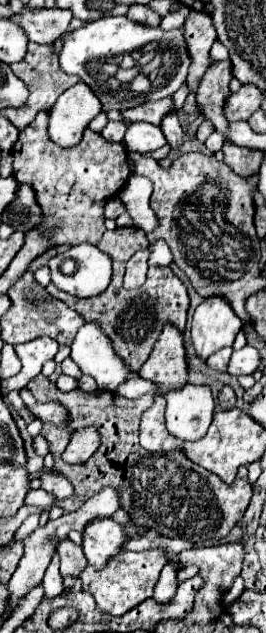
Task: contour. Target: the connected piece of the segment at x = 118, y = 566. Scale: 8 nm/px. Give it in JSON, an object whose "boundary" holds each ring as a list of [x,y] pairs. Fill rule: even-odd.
{"boundary":[[[144,550],[144,552],[120,552],[108,560],[108,564],[102,570],[96,570],[94,566],[86,566],[80,574],[84,590],[90,592],[102,612],[108,612],[112,616],[122,616],[140,602],[148,600],[152,596],[152,590],[158,582],[160,570],[166,564],[162,550]]]}

